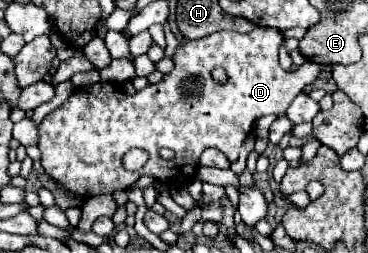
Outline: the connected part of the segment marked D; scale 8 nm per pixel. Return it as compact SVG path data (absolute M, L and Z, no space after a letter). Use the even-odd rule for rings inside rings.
M255 26L249 34L239 32L213 32L201 40L183 40L173 56L173 70L163 76L161 82L149 84L135 94L127 94L121 84L113 82L97 82L91 86L77 88L69 100L43 118L39 124L39 150L41 164L45 172L57 182L65 184L71 192L91 198L97 194L113 194L117 190L129 190L129 186L143 174L153 176L161 184L181 186L187 180L183 168L195 170L199 166L199 156L205 148L221 150L229 162L239 158L239 150L255 128L255 122L261 116L285 116L291 100L309 84L313 84L323 68L313 62L305 62L296 71L285 72L279 66L279 46L283 42L283 34L275 28ZM213 68L223 68L227 72L227 82L219 84L213 80ZM131 148L143 148L149 152L147 164L139 172L127 172L121 164L121 158ZM159 148L171 148L175 152L173 160L163 160L159 156Z

